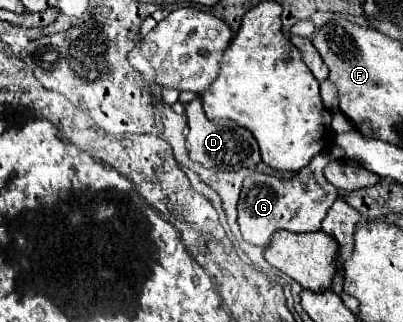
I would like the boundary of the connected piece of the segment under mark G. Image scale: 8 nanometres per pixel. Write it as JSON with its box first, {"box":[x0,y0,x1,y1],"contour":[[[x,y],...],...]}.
{"box":[239,148,337,248],"contour":[[[337,148],[315,156],[307,168],[297,172],[293,178],[275,178],[267,174],[251,174],[243,182],[241,198],[239,198],[239,228],[243,240],[253,246],[267,248],[275,230],[289,230],[289,232],[317,232],[321,230],[321,220],[325,218],[331,204],[337,200],[337,188],[333,188],[325,176],[323,168],[337,158]]]}

